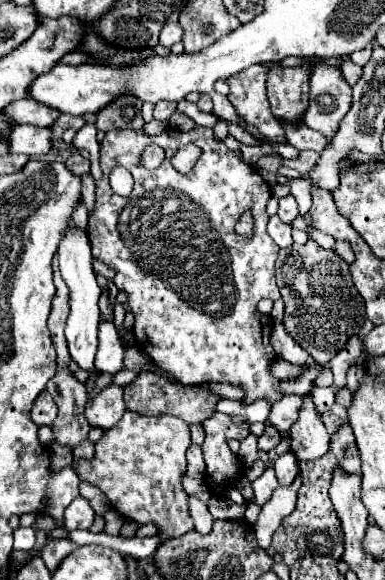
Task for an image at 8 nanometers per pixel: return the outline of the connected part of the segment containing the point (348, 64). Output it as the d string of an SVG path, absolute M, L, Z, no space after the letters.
M341 58L339 68L341 68L343 76L347 78L347 82L349 82L351 86L355 86L355 84L357 84L357 80L363 76L363 68L361 68L361 66L357 66L357 64L353 64L349 58Z

